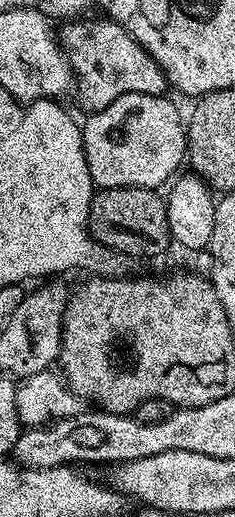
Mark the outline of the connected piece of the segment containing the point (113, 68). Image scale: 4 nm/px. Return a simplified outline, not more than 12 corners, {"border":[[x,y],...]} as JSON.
{"border":[[109,19],[56,33],[83,114],[167,92],[164,71]]}

